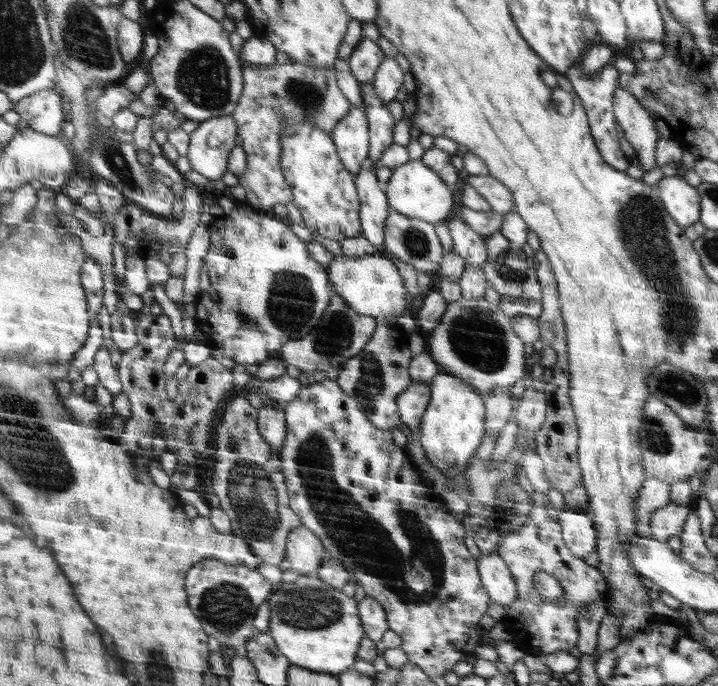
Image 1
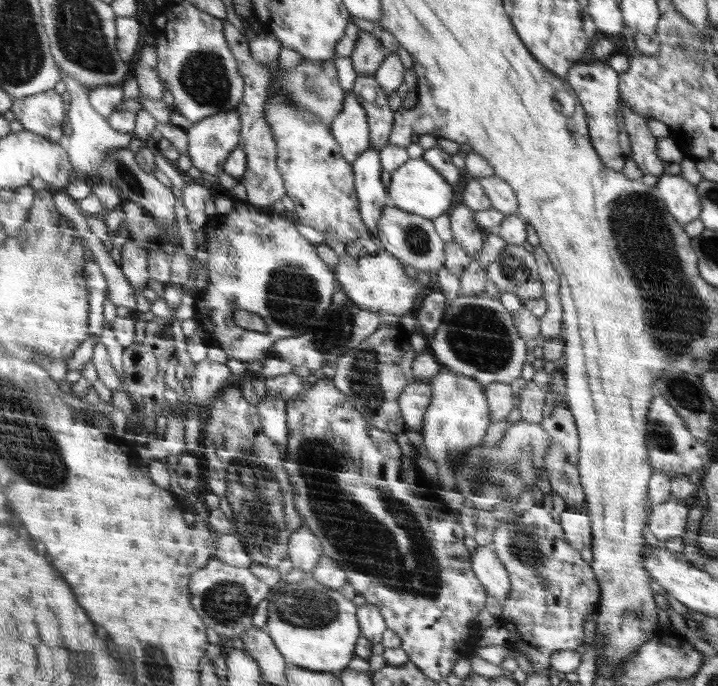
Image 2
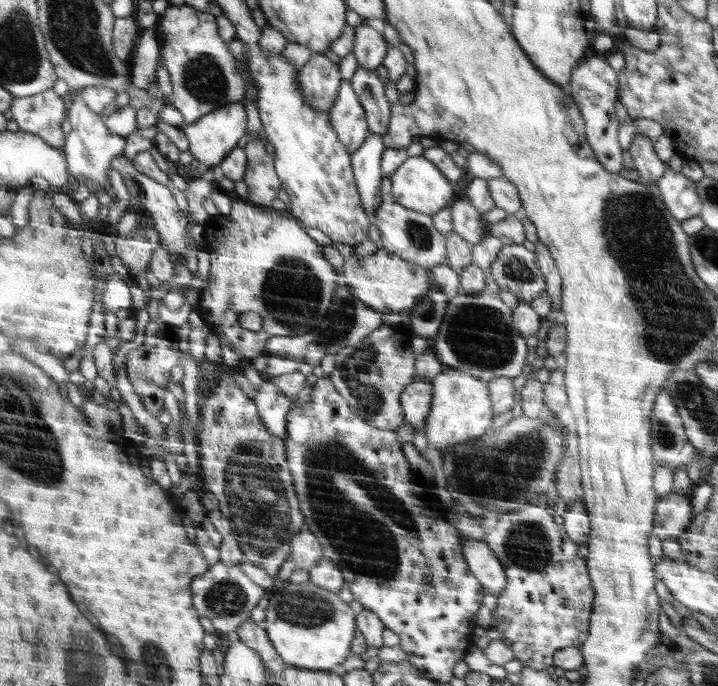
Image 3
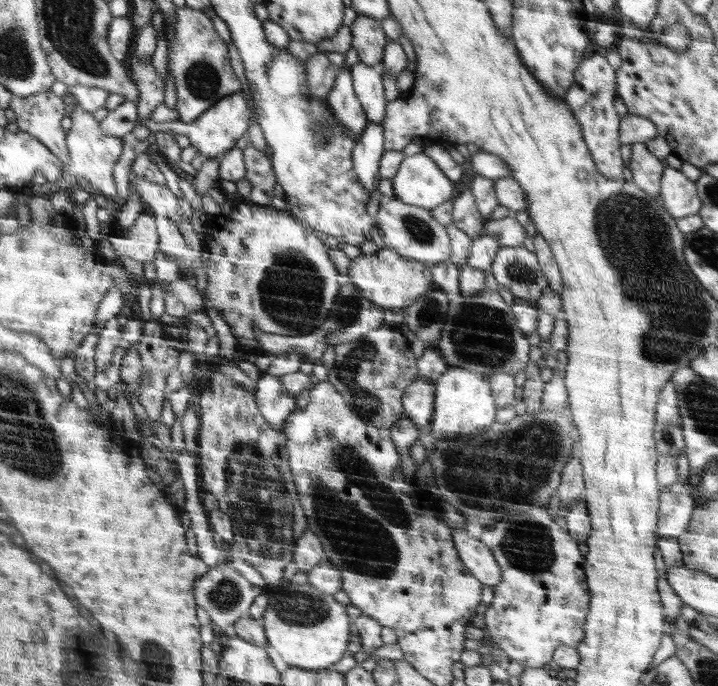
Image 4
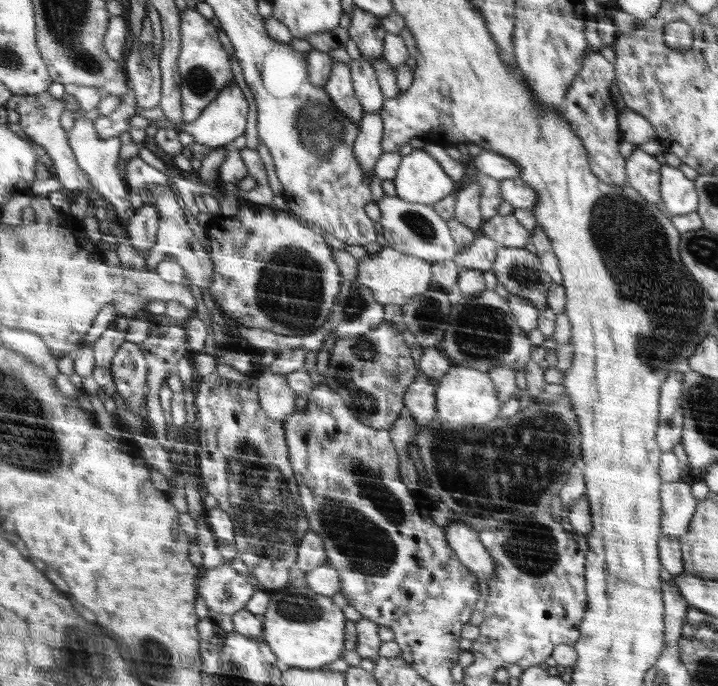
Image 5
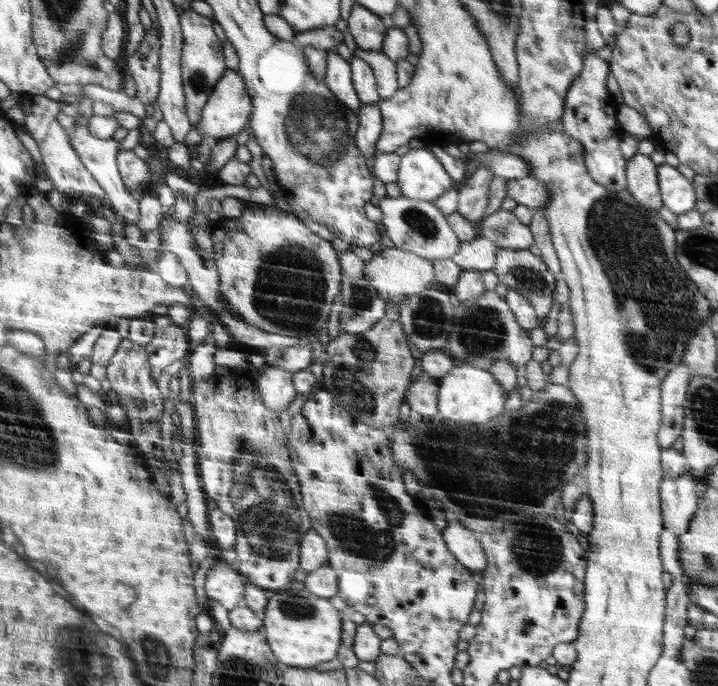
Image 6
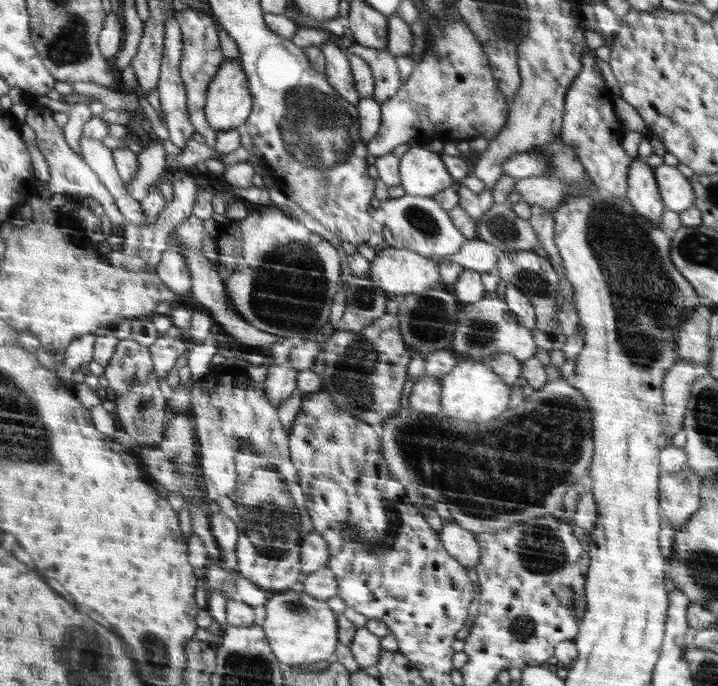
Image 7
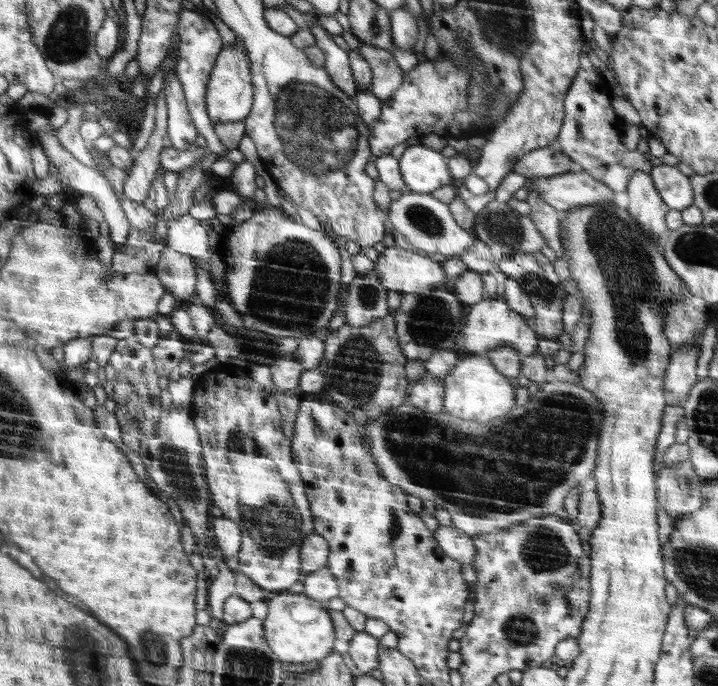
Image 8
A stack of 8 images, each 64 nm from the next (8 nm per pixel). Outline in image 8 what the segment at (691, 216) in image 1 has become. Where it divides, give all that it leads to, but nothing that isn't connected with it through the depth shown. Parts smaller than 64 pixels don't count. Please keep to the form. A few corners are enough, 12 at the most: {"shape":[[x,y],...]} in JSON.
{"shape":[[676,166],[652,167],[661,199],[672,210],[694,202],[692,181]]}

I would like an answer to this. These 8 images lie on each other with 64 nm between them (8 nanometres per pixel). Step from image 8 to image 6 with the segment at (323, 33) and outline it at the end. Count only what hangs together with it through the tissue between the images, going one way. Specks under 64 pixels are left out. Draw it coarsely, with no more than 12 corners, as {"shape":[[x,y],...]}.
{"shape":[[336,49],[328,56],[326,86],[358,115],[350,63]]}

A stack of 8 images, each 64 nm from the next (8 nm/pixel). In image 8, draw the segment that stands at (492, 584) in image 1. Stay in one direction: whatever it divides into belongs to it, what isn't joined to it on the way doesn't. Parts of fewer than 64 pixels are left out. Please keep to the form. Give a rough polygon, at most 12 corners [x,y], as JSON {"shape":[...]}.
{"shape":[[454,525],[434,531],[438,544],[461,564],[472,565],[476,547]]}

